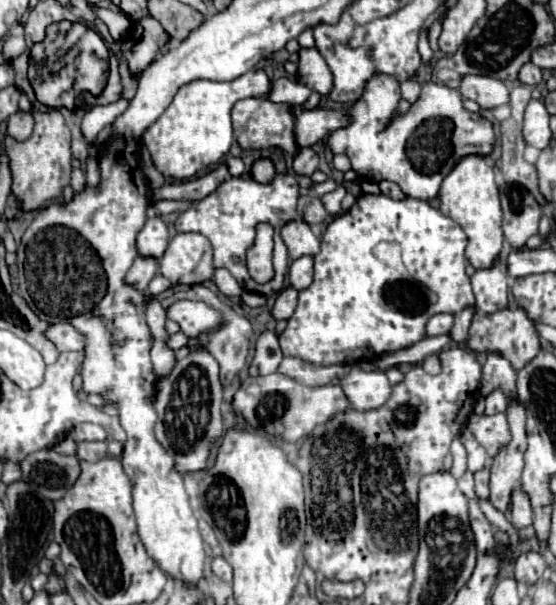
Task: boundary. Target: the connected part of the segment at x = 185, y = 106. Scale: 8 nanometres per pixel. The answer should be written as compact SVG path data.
M251 69L245 75L229 81L229 83L215 83L215 81L193 81L181 87L173 99L173 103L165 109L165 113L143 133L143 143L151 153L155 167L173 179L189 179L195 173L203 171L209 165L219 163L231 143L233 143L233 127L231 127L231 107L235 101L245 97L267 97L275 103L289 103L303 107L311 95L311 89L281 77L273 81L269 87L269 77L263 69Z

